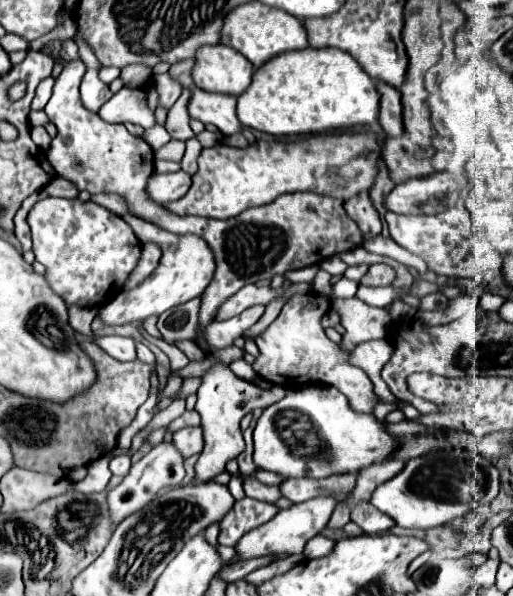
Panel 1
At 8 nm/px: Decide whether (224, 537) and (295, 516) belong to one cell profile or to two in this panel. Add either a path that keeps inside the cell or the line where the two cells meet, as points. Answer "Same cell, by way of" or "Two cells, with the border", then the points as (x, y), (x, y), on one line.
Two cells, with the border (235, 547), (237, 542), (245, 534), (249, 533), (249, 530), (254, 530), (257, 526), (269, 522), (280, 511)

